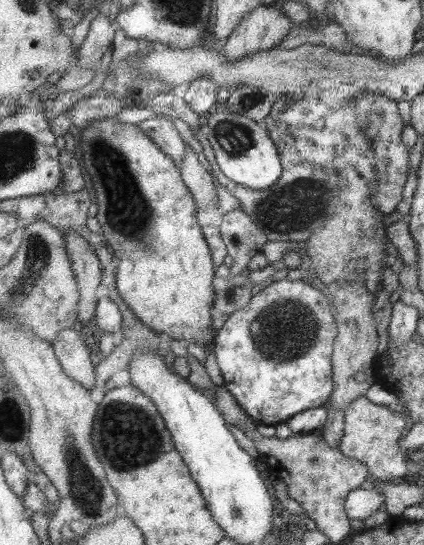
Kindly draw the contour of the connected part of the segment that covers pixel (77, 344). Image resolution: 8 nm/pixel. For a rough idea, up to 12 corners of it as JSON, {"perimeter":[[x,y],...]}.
{"perimeter":[[64,329],[51,347],[64,374],[92,388],[90,354],[76,329]]}

